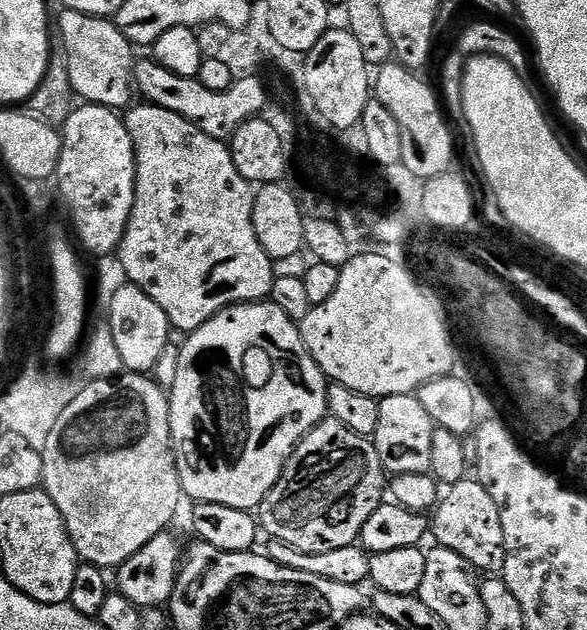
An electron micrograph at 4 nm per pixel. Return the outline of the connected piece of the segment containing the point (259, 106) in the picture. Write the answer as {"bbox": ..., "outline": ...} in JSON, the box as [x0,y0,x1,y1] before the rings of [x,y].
{"bbox":[134,58,267,142],"outline":[[[152,58],[139,59],[134,66],[134,87],[143,101],[180,114],[180,118],[204,130],[204,134],[223,142],[229,141],[242,123],[267,111],[266,88],[259,80],[255,75],[235,80],[228,90],[208,90],[198,79],[172,74],[172,70],[164,70],[164,66]]]}

